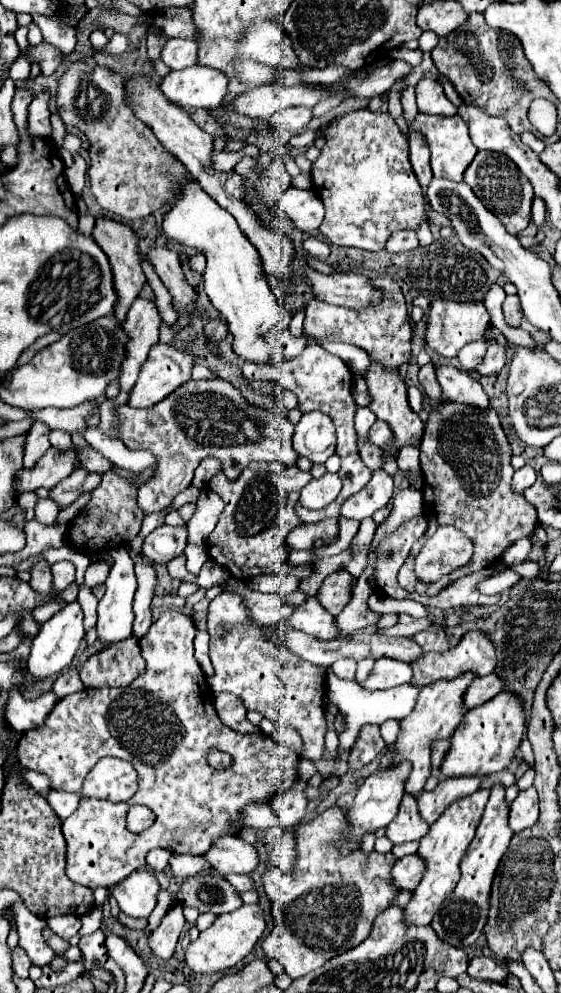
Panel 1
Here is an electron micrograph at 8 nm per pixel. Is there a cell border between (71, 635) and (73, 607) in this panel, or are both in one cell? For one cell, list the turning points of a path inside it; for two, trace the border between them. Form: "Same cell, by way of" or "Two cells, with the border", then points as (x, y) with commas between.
Same cell, by way of (71, 621)

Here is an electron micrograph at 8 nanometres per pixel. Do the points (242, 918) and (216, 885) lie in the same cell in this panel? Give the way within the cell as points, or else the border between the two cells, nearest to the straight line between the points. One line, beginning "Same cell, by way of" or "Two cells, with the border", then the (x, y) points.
Two cells, with the border (217, 915), (228, 914), (228, 912), (233, 912), (234, 910), (240, 908), (240, 906), (243, 906), (243, 904)

